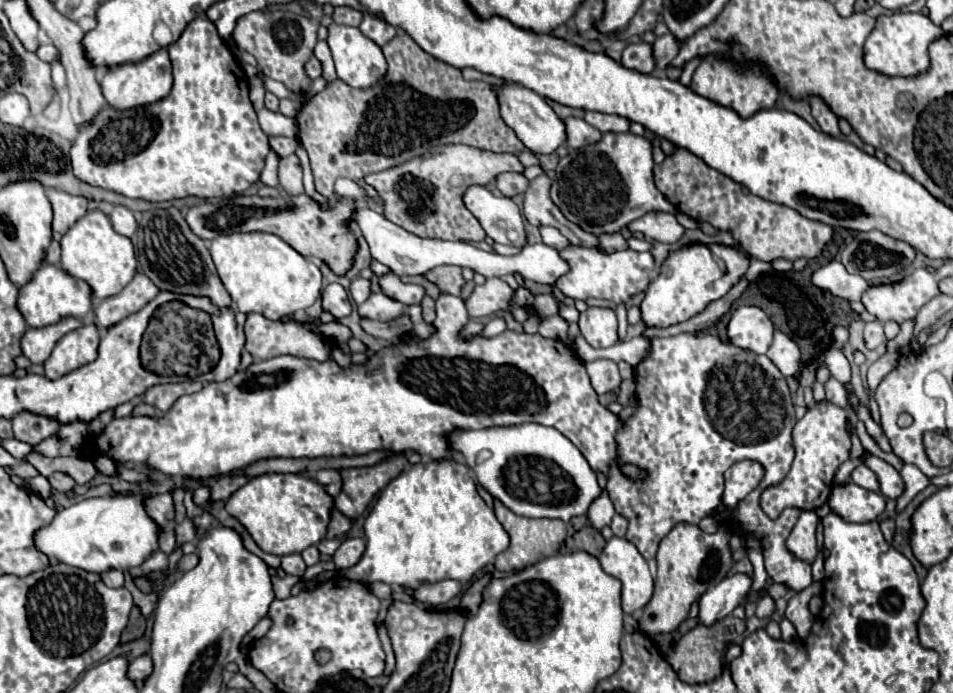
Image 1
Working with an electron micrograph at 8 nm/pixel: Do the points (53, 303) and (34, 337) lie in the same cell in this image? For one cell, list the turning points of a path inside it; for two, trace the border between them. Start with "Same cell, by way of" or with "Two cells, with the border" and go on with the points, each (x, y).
Two cells, with the border (28, 327), (44, 328), (45, 326), (56, 324), (67, 316), (76, 316), (86, 321)

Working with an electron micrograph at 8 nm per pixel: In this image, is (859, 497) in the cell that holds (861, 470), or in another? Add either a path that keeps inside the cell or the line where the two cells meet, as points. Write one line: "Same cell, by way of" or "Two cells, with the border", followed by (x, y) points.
Two cells, with the border (850, 481), (854, 482), (855, 484), (858, 484), (859, 486), (861, 486), (861, 488), (865, 488), (865, 490), (880, 493)

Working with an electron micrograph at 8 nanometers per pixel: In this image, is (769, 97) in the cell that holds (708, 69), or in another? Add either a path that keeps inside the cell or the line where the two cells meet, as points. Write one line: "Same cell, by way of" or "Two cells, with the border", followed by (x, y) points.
Same cell, by way of (715, 74), (771, 91)

